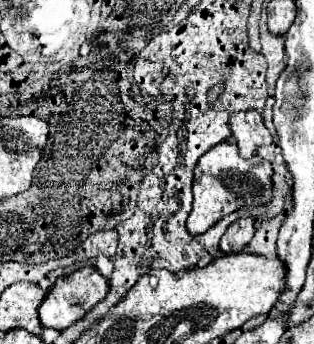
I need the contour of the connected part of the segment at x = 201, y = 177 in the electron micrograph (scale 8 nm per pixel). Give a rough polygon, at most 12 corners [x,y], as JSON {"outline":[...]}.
{"outline":[[234,143],[196,163],[186,227],[272,199],[272,165]]}

